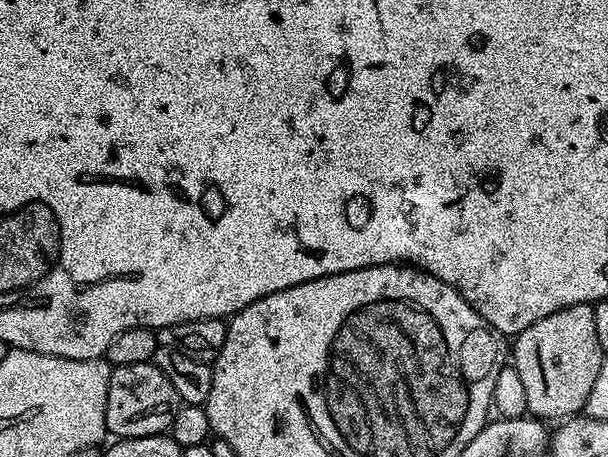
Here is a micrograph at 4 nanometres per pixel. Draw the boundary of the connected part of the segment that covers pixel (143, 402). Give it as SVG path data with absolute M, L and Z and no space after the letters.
M151 362L134 366L113 367L106 394L106 426L116 438L158 436L167 433L181 406L180 395L170 386L170 378Z

